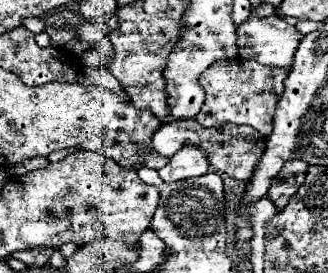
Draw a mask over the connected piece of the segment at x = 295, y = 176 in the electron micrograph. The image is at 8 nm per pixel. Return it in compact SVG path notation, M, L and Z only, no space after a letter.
M288 160L288 162L284 162L280 174L276 178L272 178L272 186L268 190L268 198L274 202L276 212L282 210L284 204L288 202L288 198L292 194L296 194L296 190L302 186L306 170L308 170L306 162Z

